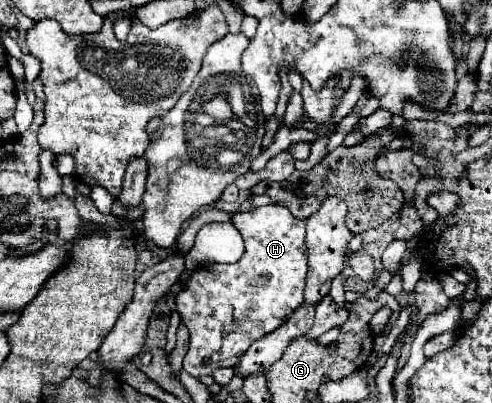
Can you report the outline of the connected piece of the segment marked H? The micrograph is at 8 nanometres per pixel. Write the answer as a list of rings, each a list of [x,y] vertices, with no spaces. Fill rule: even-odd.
[[[274,204],[236,214],[234,226],[244,238],[244,254],[236,264],[210,264],[194,270],[176,296],[176,312],[188,328],[190,344],[184,356],[184,370],[198,376],[212,376],[218,368],[228,368],[250,348],[250,344],[282,326],[286,318],[304,302],[308,254],[304,246],[306,222]]]

